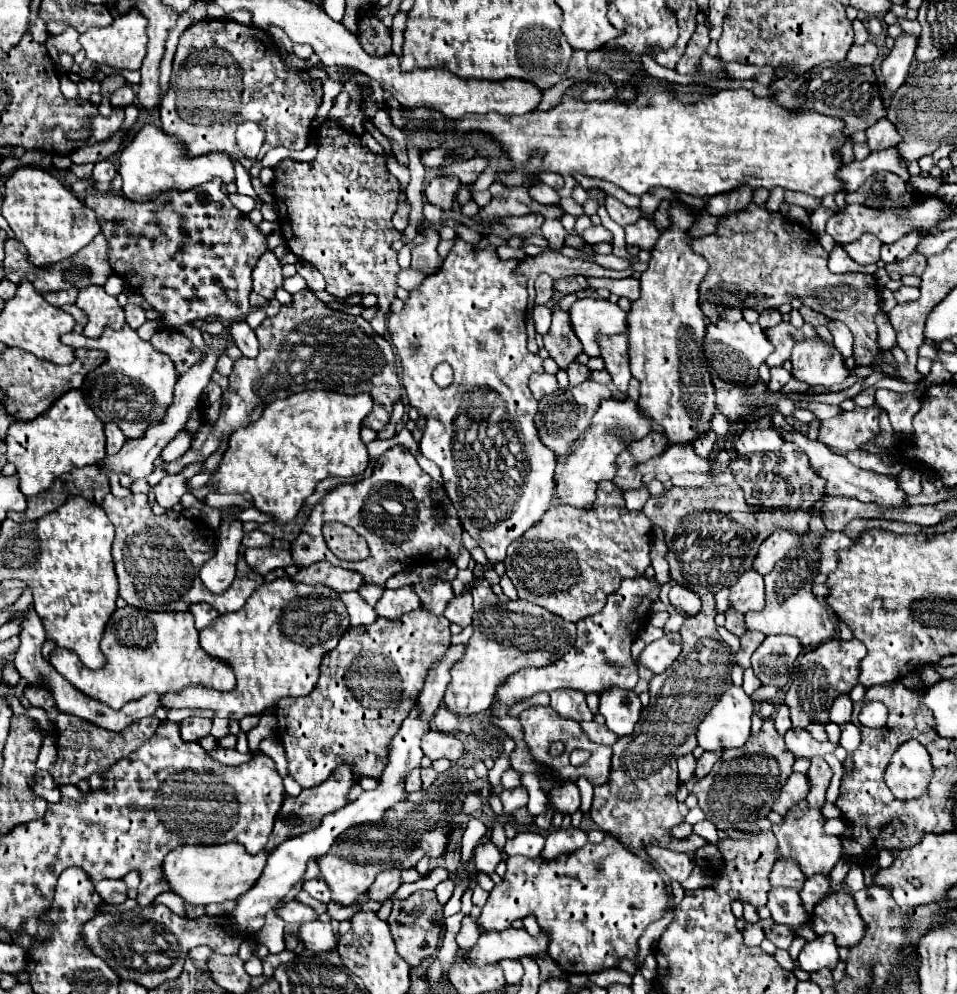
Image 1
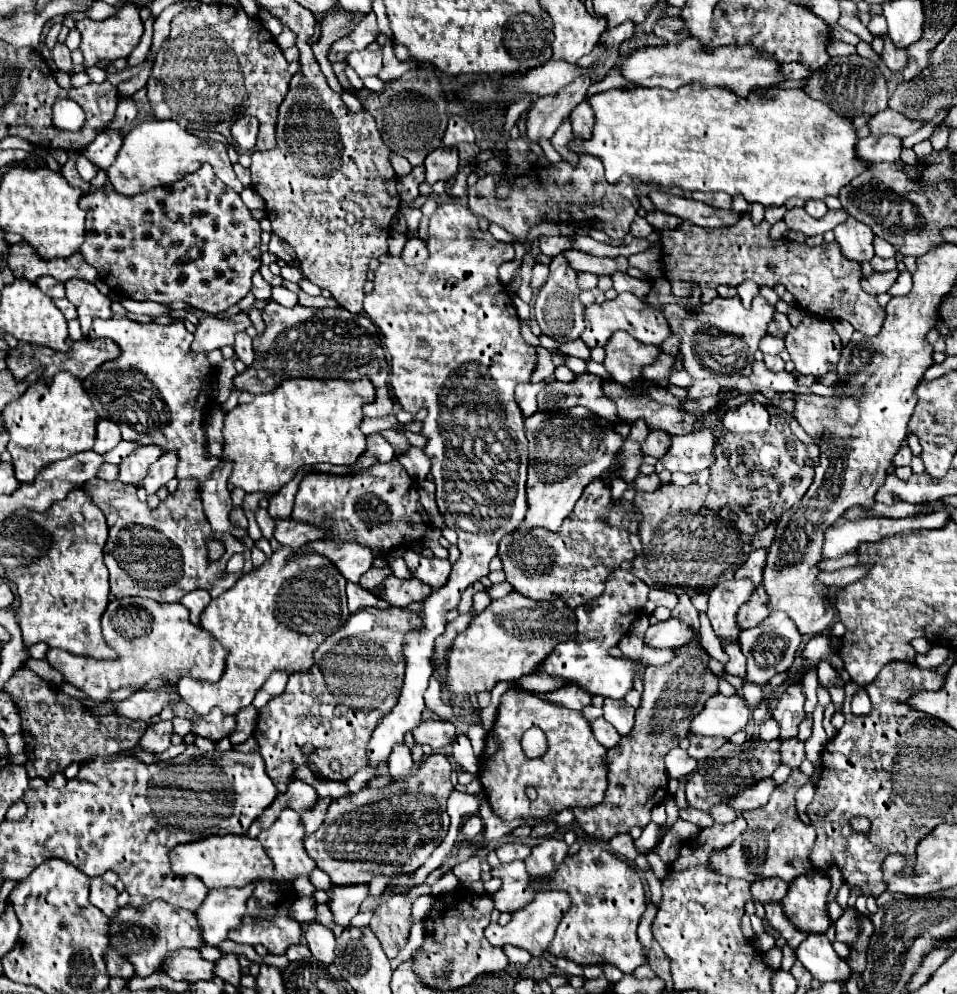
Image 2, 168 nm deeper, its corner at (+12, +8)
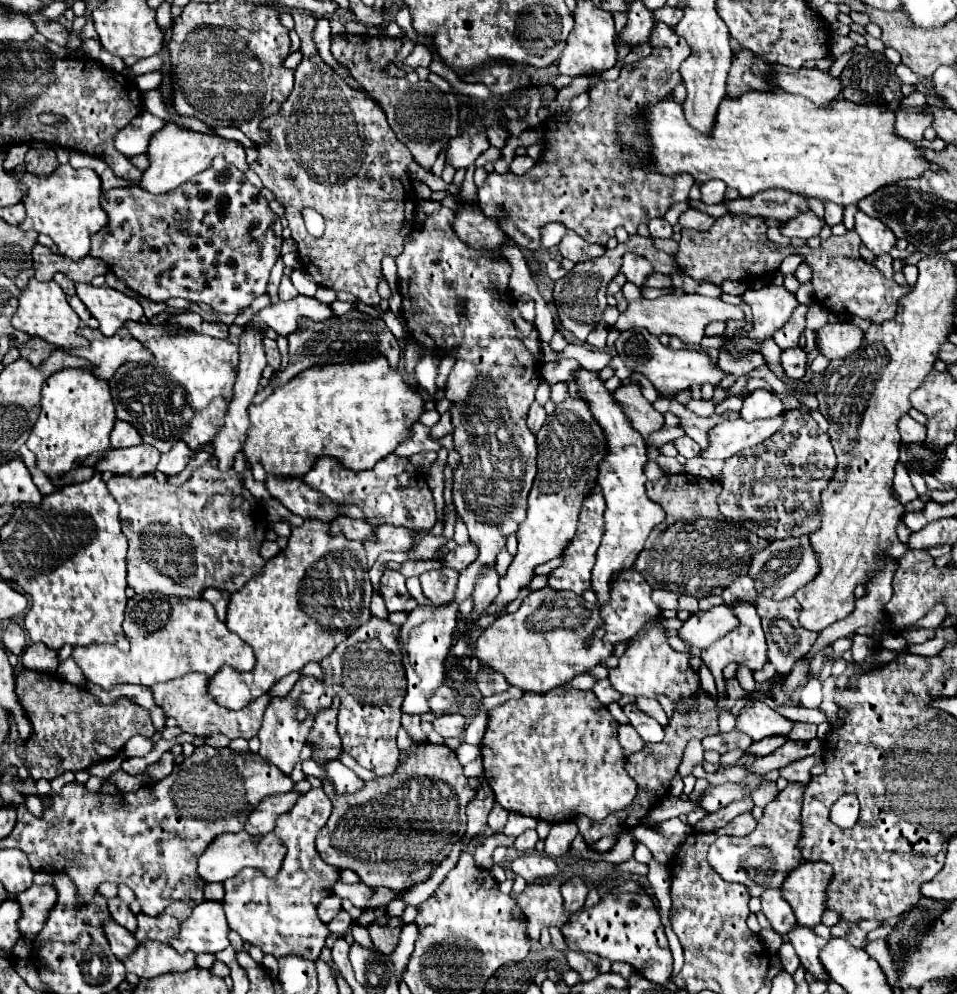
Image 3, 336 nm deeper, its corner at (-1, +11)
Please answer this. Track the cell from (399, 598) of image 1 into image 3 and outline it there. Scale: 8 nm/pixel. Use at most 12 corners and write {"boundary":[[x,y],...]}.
{"boundary":[[450,567],[420,575],[424,595],[442,605],[454,597],[458,571]]}

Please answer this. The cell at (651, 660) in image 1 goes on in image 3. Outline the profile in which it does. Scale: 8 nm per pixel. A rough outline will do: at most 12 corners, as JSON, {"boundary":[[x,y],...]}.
{"boundary":[[720,605],[684,621],[680,637],[706,649],[738,617]]}

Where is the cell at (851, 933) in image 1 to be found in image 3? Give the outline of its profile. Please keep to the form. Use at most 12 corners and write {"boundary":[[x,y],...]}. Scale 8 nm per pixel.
{"boundary":[[800,863],[786,875],[782,897],[802,927],[826,911],[832,879],[826,863]]}

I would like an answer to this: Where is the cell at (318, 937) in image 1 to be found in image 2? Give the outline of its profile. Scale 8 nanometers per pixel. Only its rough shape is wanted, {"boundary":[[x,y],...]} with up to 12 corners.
{"boundary":[[317,922],[303,938],[313,958],[323,964],[335,958],[335,936]]}

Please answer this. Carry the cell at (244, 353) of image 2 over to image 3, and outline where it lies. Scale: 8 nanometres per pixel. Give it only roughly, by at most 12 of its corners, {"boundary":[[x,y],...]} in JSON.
{"boundary":[[264,339],[268,365],[280,369],[280,351],[274,339]]}

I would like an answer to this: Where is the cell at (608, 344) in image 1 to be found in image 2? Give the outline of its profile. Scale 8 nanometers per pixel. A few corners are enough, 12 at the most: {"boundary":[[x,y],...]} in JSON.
{"boundary":[[617,330],[605,368],[623,386],[659,356],[657,346]]}

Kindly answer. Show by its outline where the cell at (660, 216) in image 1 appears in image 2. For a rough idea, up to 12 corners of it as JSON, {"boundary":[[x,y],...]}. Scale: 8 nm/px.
{"boundary":[[659,210],[647,212],[655,230],[675,230],[683,220]]}

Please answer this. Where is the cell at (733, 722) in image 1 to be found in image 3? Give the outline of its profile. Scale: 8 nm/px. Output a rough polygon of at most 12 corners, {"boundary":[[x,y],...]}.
{"boundary":[[766,703],[742,711],[736,729],[754,741],[780,735],[788,739],[794,721]]}

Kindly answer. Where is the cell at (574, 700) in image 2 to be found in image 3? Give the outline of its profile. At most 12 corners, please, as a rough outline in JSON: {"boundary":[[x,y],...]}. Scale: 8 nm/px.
{"boundary":[[608,679],[594,685],[594,693],[608,707],[620,701],[622,695],[614,691]]}

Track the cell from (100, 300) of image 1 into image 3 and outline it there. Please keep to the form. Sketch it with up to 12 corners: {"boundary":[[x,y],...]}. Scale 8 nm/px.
{"boundary":[[76,283],[80,301],[108,337],[144,315],[108,285]]}

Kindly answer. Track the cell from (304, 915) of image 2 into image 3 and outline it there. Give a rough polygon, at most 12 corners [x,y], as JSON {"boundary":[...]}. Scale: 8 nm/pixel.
{"boundary":[[328,895],[318,905],[322,923],[342,911],[342,899]]}

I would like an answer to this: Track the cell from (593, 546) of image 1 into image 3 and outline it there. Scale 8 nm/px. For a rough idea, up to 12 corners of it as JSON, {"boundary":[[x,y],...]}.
{"boundary":[[586,497],[578,531],[550,573],[556,591],[582,595],[604,535],[604,499]]}

